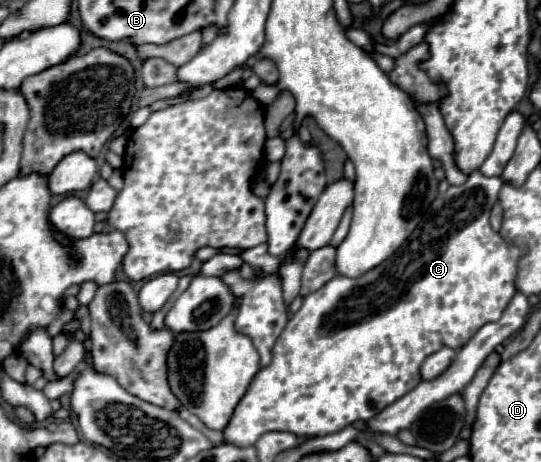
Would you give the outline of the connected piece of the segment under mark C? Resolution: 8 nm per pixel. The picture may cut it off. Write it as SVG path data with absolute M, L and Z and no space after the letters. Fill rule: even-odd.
M473 170L467 178L465 184L461 186L449 186L449 190L443 196L437 196L429 210L425 212L425 218L419 222L419 226L411 232L411 236L403 242L403 246L391 256L387 258L381 266L369 270L367 274L359 276L359 278L345 278L345 276L335 276L333 280L329 280L323 288L319 288L317 292L305 296L303 306L299 308L297 314L293 314L285 326L285 330L281 332L281 336L277 338L275 346L273 346L273 360L269 366L261 368L257 372L257 376L253 378L247 394L241 398L241 402L237 404L227 428L225 428L225 442L233 442L235 446L251 446L259 440L261 434L271 432L271 430L285 430L285 432L293 432L297 436L325 436L325 434L333 434L343 430L345 426L357 422L357 420L369 420L375 414L379 414L385 406L393 404L395 400L399 400L401 396L405 396L407 392L411 392L419 382L419 366L421 362L441 350L443 346L449 348L461 348L485 322L495 322L501 318L505 306L509 304L509 300L515 294L515 286L513 286L513 278L517 272L517 260L521 258L521 254L525 254L525 250L521 250L519 246L509 246L499 232L495 232L489 226L489 212L493 208L493 204L497 202L499 190L503 186L503 180L499 176L483 176L479 170Z

